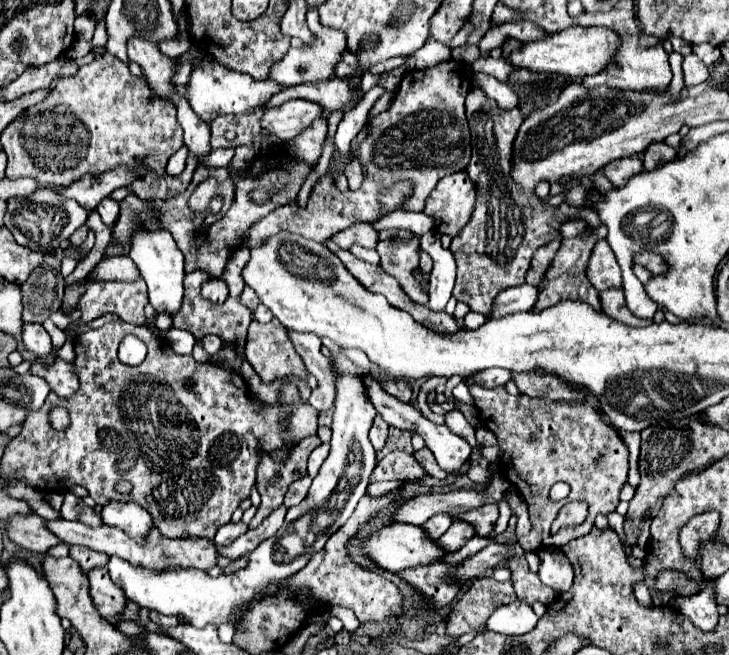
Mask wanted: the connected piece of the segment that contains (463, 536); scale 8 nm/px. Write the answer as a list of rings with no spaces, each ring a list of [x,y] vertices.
[[[454,520],[456,524],[452,524],[452,528],[448,528],[448,532],[444,532],[444,536],[438,538],[440,548],[448,548],[448,552],[456,552],[460,550],[460,546],[464,546],[472,536],[474,536],[474,528],[466,522]]]

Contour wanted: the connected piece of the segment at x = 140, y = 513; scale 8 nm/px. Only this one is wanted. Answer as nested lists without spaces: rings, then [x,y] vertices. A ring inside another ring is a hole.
[[[108,502],[102,510],[102,524],[128,532],[128,536],[132,536],[132,540],[140,540],[140,544],[144,544],[148,528],[154,528],[152,516],[132,502]]]

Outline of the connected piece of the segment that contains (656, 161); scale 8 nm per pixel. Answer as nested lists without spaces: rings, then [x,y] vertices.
[[[656,142],[650,144],[644,150],[644,170],[654,170],[666,162],[670,162],[672,158],[676,158],[676,150],[664,142]]]

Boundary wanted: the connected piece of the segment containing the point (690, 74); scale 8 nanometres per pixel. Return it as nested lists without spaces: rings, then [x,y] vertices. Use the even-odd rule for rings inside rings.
[[[688,54],[682,60],[682,72],[686,86],[696,86],[708,78],[708,68],[698,60],[696,54]]]

